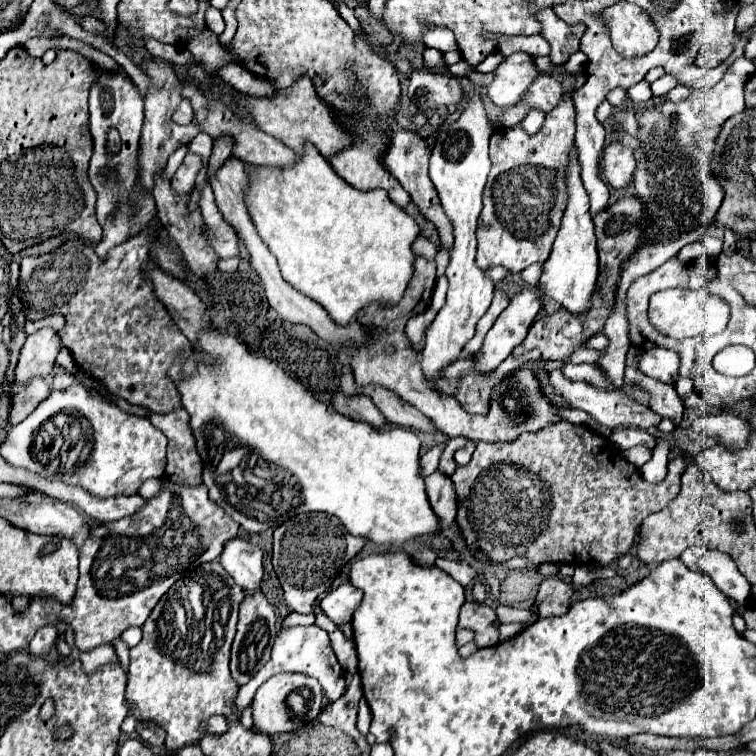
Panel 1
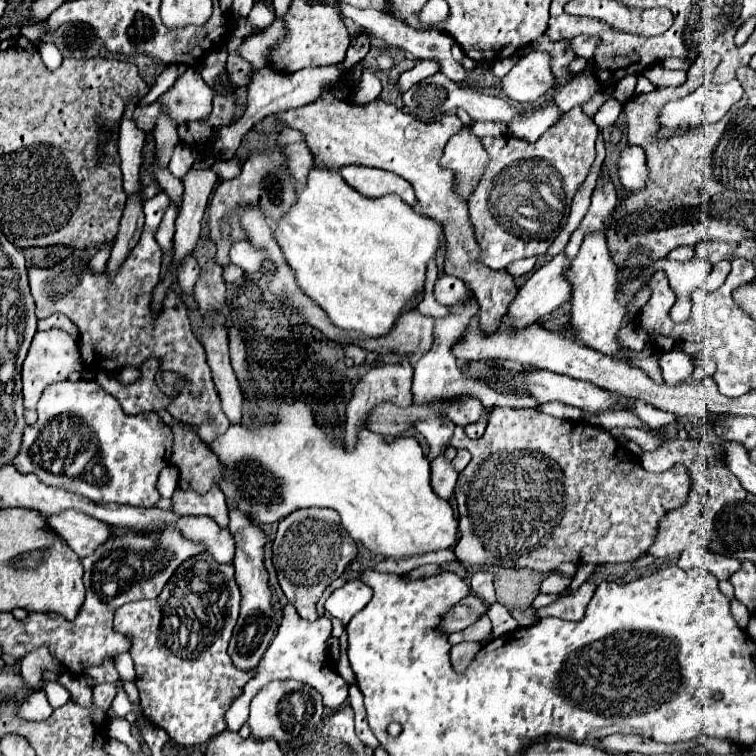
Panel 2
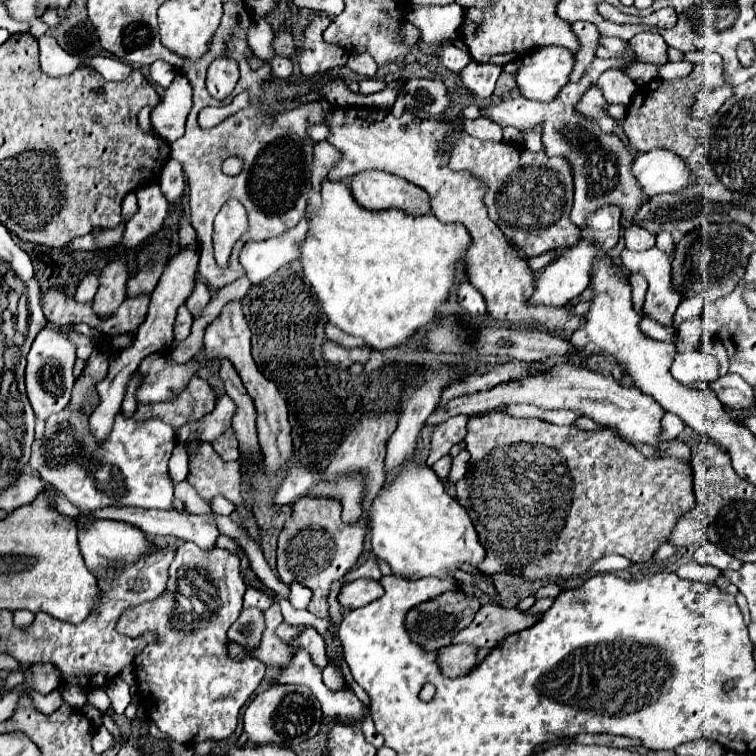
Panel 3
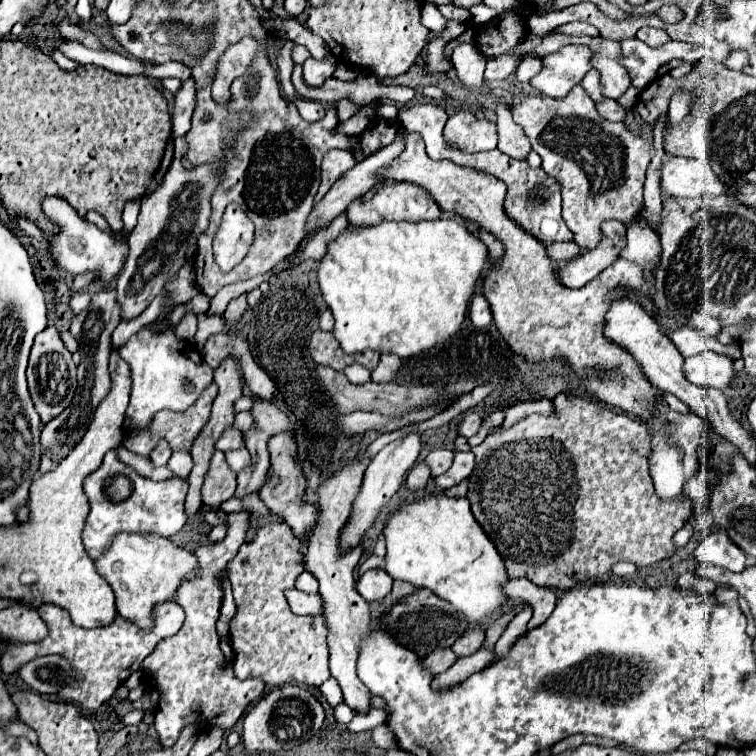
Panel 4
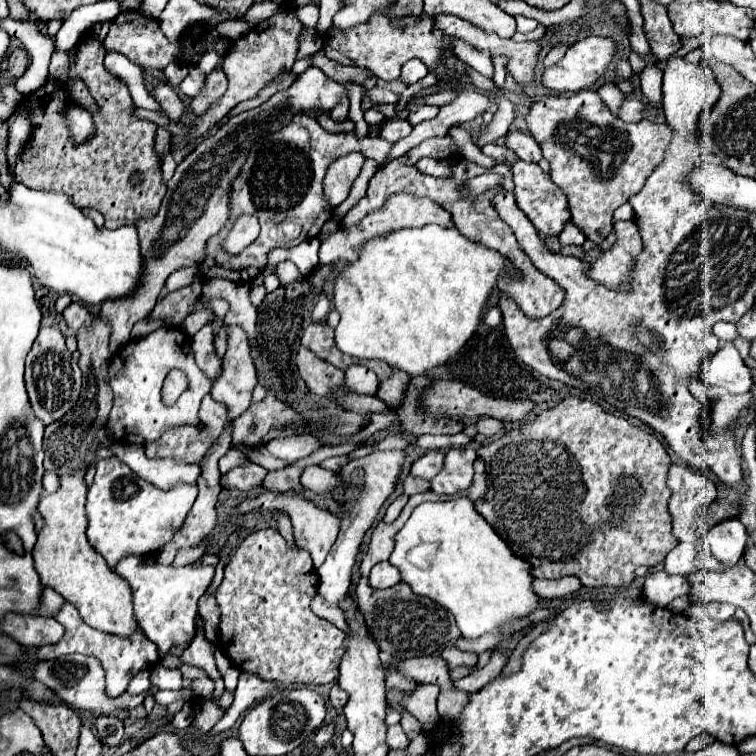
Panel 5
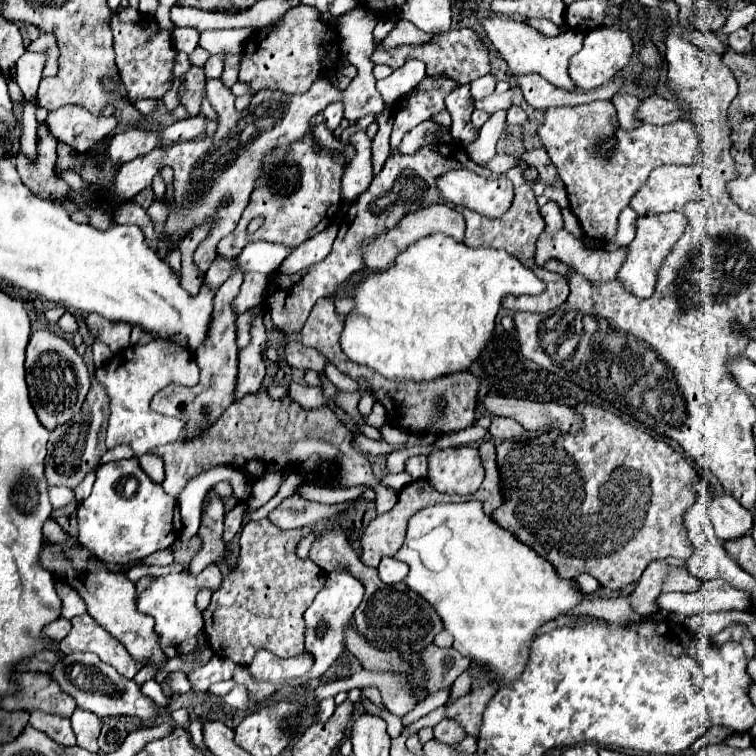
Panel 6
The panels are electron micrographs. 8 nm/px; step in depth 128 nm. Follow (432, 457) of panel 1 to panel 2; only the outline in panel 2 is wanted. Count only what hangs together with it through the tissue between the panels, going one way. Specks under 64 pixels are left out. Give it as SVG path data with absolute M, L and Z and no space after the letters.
M496 408L488 418L482 438L468 438L464 428L456 426L456 432L442 449L442 454L450 446L466 449L472 454L472 460L460 472L454 490L462 532L454 554L464 568L504 566L554 572L564 562L578 564L576 560L592 564L634 562L646 554L656 540L660 520L688 500L692 480L684 464L674 464L660 474L644 470L640 460L636 456L632 460L626 446L604 428L558 420L536 410Z

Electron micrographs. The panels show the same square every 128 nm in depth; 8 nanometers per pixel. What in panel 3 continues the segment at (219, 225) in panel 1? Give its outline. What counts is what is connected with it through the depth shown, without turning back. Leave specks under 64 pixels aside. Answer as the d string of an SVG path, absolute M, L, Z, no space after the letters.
M302 218L300 224L284 232L284 236L264 242L248 242L240 252L240 264L244 266L250 282L260 284L280 266L296 260L300 256L300 244L306 240L308 230L310 222Z

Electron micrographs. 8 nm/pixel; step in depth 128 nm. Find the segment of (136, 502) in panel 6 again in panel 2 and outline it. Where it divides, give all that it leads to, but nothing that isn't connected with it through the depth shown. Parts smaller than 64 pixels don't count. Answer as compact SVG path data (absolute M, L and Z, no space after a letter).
M94 380L48 386L38 402L38 422L26 426L20 456L12 462L22 472L34 472L48 486L64 488L92 502L122 502L156 506L160 470L168 464L172 428L156 412L128 416L120 402Z

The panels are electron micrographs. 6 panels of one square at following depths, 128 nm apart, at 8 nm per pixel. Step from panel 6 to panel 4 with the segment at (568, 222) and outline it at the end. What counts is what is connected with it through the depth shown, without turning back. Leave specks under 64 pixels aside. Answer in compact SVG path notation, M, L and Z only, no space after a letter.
M556 242L548 246L548 256L554 260L572 260L580 254L580 246L576 242Z

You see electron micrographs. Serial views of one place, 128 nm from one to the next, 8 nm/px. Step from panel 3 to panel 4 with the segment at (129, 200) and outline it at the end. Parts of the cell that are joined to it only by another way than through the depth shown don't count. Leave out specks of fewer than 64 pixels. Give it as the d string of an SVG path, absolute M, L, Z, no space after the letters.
M46 196L42 200L42 214L52 222L56 224L60 230L56 234L50 234L48 238L48 256L50 260L70 272L72 276L78 276L78 274L86 274L86 272L94 272L94 280L100 280L104 286L108 286L124 268L124 262L126 262L126 256L128 256L128 236L132 232L132 228L136 226L136 216L138 216L138 210L140 210L140 202L136 204L126 204L124 206L124 228L122 228L122 236L120 238L114 238L112 234L96 228L92 222L88 222L86 218L82 218L74 208L72 204L68 204L66 200L62 200L60 196Z

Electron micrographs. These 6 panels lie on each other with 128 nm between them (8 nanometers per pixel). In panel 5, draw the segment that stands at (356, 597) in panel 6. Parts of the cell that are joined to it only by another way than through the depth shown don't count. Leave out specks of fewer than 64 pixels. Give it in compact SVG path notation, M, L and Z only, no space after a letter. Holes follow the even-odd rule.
M382 450L382 452L374 452L374 454L368 454L364 458L351 460L348 464L343 466L339 471L340 475L347 475L356 468L364 468L366 472L366 482L364 482L364 492L360 494L352 514L348 520L342 520L340 524L340 534L338 534L338 540L334 542L326 562L318 568L318 578L320 578L320 596L326 604L330 606L340 606L342 600L348 598L350 590L352 590L352 566L354 566L354 558L358 554L358 548L360 548L360 542L362 542L362 536L364 532L370 528L372 520L376 518L382 502L390 496L390 492L394 490L394 484L396 484L396 478L400 474L400 466L402 466L402 460L404 460L404 452L402 450ZM240 672L238 678L238 688L234 692L234 702L232 706L226 710L224 718L212 728L210 734L218 734L228 730L242 712L246 712L250 706L254 706L256 702L260 702L262 698L266 698L268 694L272 694L274 690L278 690L278 682L266 682L258 676L250 676L250 672Z

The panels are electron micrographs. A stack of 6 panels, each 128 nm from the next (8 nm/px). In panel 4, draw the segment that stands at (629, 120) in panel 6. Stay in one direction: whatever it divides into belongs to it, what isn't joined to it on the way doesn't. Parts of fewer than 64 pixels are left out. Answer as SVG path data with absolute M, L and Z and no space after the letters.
M598 70L588 72L588 76L584 76L584 80L582 80L580 84L582 84L582 88L590 94L590 98L592 98L594 102L600 102L600 100L606 98L606 96L604 96L604 88L602 88L602 84L600 84L600 72L598 72Z

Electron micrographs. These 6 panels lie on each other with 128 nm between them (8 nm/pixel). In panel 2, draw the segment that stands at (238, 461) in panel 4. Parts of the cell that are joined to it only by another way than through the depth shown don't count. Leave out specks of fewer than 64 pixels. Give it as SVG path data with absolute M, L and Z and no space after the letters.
M158 190L158 194L144 202L146 224L138 246L128 254L120 272L114 278L108 274L94 274L88 266L82 266L82 258L86 252L72 252L66 260L62 260L54 268L30 268L30 290L36 300L36 316L48 318L50 314L66 314L80 330L80 354L86 368L94 372L116 372L124 366L140 366L146 358L156 356L162 360L160 370L176 370L190 384L180 388L180 396L168 406L168 412L182 422L196 424L198 436L212 444L216 436L224 434L230 426L228 416L222 412L220 396L214 388L212 372L206 364L204 348L196 342L196 336L190 328L190 318L180 294L168 294L164 302L162 314L158 320L150 314L150 296L154 286L160 280L160 262L162 248L154 240L154 232L170 204L166 190Z

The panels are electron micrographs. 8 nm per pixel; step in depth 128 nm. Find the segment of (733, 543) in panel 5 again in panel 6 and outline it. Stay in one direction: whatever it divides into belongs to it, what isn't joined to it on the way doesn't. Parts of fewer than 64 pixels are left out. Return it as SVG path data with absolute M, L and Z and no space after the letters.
M728 494L712 496L708 502L708 516L720 540L740 538L752 528L752 512L748 512Z

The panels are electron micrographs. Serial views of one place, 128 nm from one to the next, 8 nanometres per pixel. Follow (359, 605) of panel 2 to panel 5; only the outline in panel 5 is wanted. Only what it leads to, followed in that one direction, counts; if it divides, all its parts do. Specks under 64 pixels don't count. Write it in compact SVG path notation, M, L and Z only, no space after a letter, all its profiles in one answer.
M378 562L370 572L370 584L374 588L388 588L400 582L400 572L390 562Z

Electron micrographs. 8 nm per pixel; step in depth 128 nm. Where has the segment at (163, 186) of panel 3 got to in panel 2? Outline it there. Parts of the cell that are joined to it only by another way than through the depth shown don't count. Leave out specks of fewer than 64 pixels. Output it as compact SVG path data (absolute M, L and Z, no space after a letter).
M180 144L180 146L174 150L172 160L170 160L170 166L168 166L168 170L172 172L172 176L176 176L176 178L182 178L182 148L188 148L188 146Z

